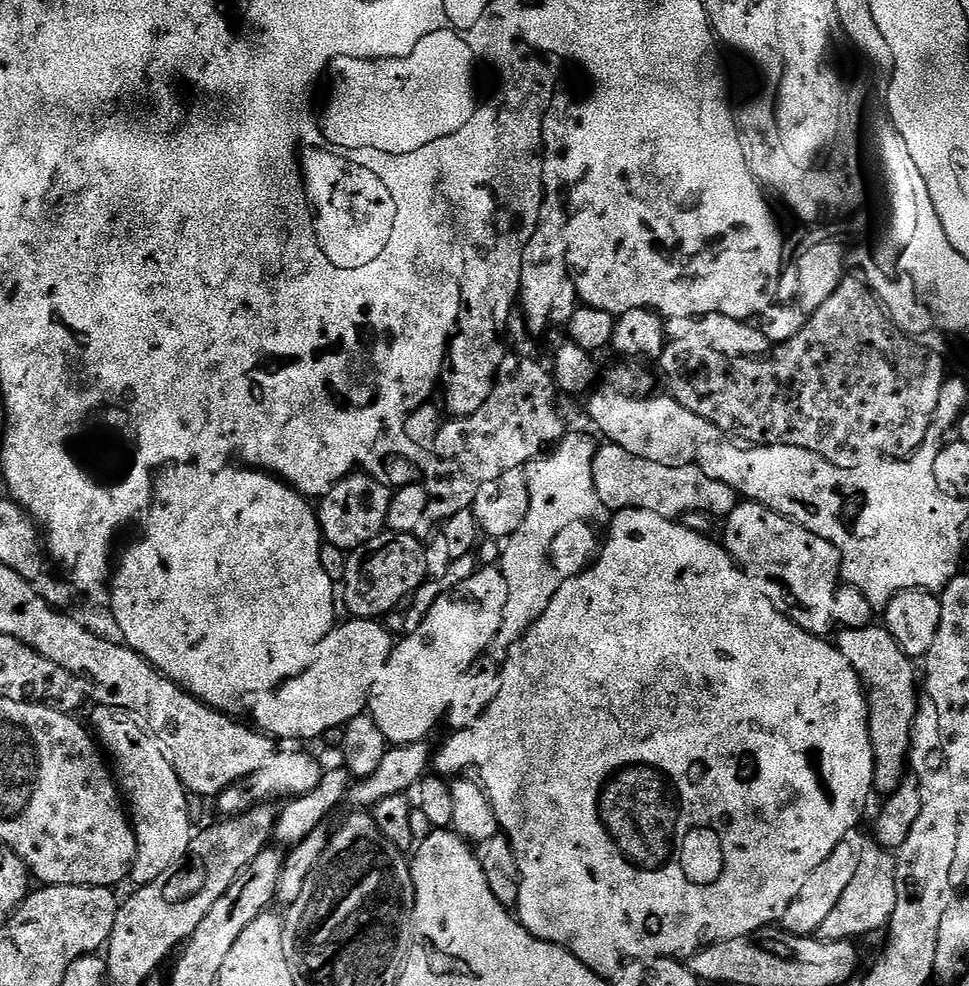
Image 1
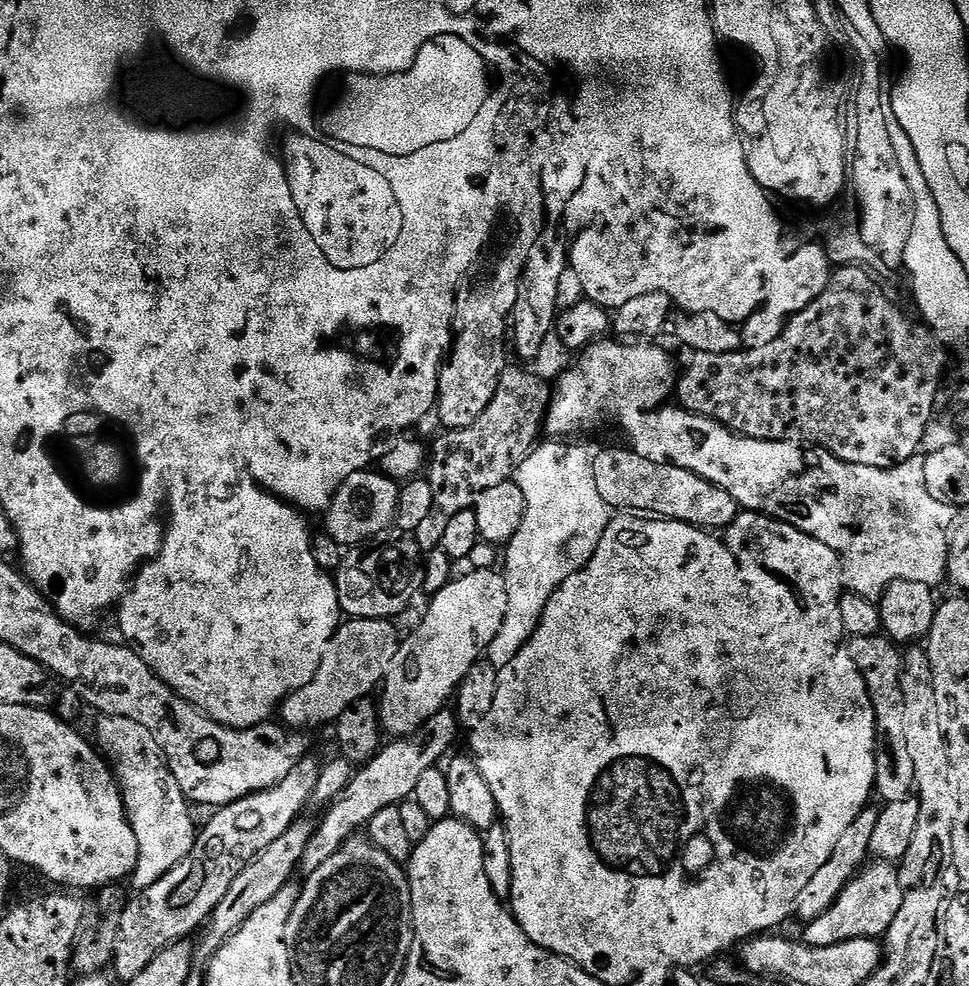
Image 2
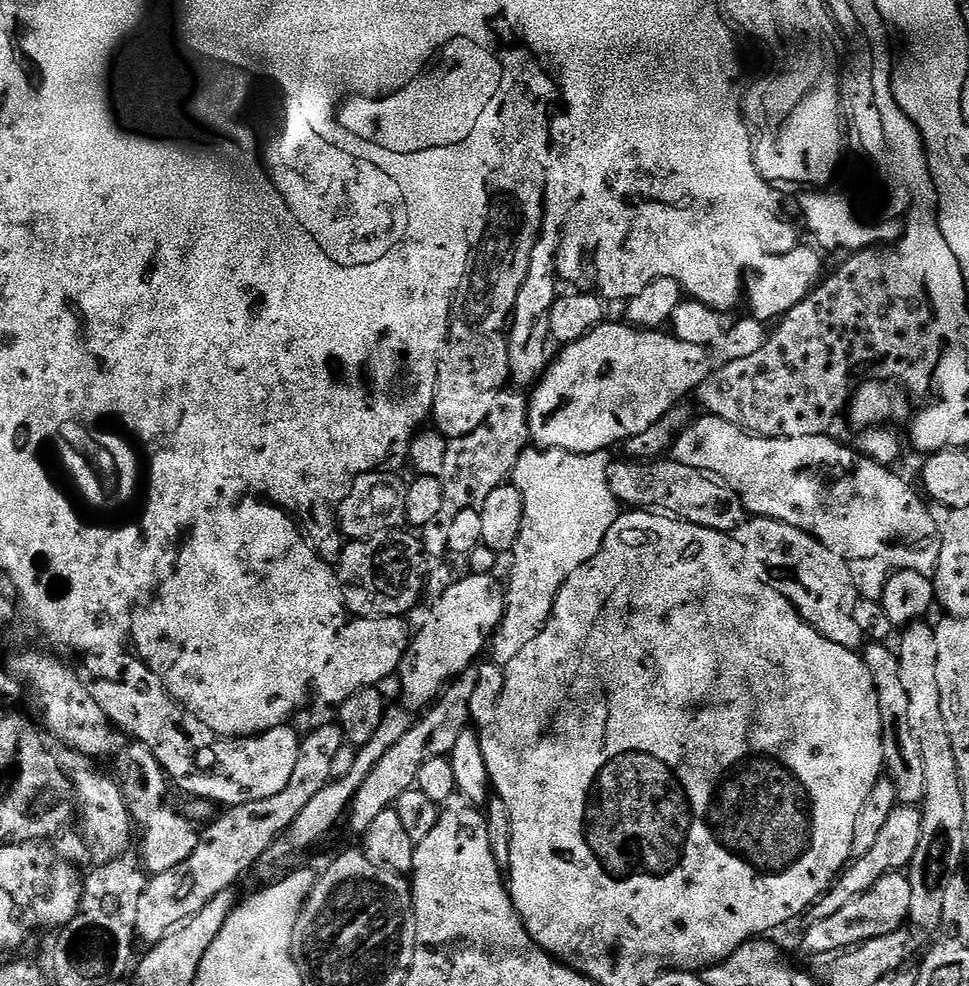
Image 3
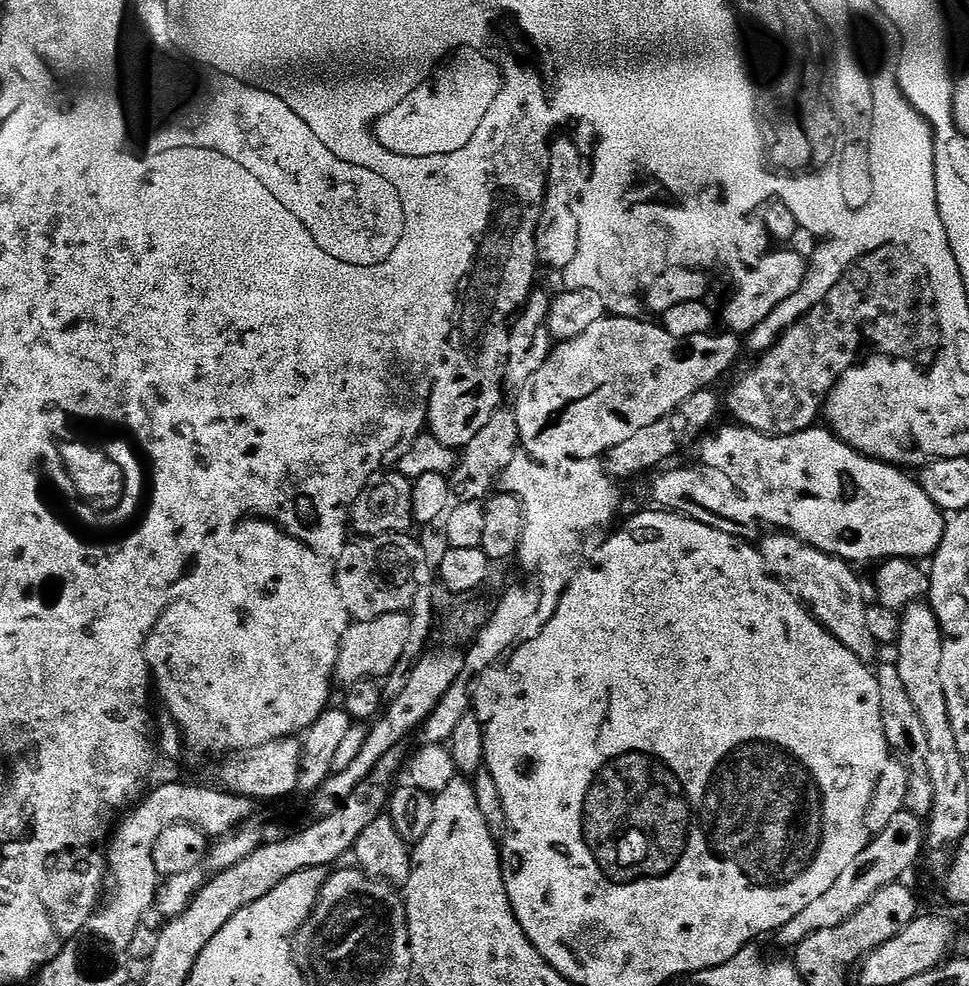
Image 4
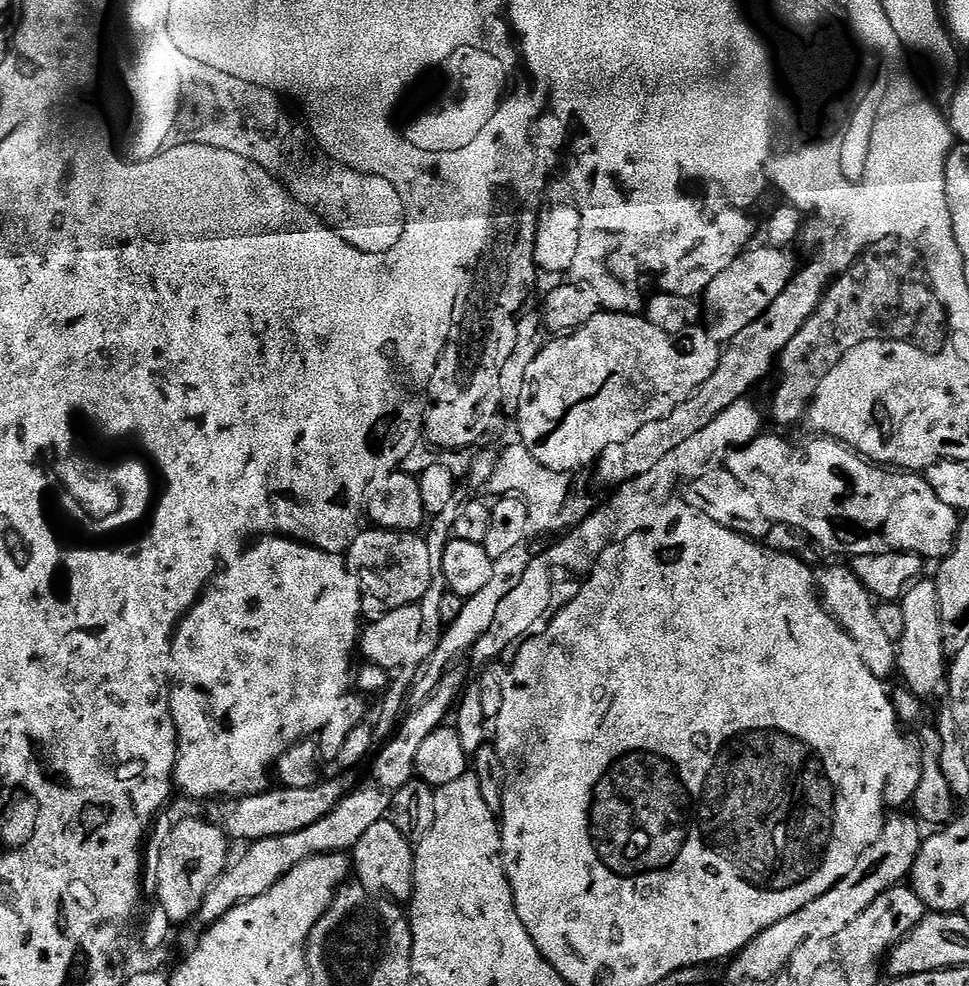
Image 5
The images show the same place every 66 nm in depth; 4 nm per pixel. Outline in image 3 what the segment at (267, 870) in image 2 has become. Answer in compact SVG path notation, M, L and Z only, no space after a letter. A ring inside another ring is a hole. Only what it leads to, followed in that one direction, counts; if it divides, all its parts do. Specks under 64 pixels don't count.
M388 706L384 712L382 722L379 723L378 730L374 731L374 736L370 738L368 744L358 748L350 774L333 778L325 788L318 790L318 794L314 794L312 801L298 813L298 818L294 818L294 822L290 822L290 826L286 829L283 836L278 837L266 850L263 863L265 865L280 864L283 860L288 860L291 856L296 856L299 852L306 851L307 848L312 847L318 840L322 839L340 819L343 821L349 811L349 804L352 803L356 791L366 781L367 775L374 770L378 762L381 761L382 756L396 742L400 742L405 737L413 725L414 716L411 716L406 709Z

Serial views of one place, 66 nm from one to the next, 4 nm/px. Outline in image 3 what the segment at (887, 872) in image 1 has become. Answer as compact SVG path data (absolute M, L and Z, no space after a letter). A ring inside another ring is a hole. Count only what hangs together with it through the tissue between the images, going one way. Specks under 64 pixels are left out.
M903 871L891 872L866 894L858 894L838 914L830 914L830 918L822 918L809 923L809 928L804 932L804 948L808 952L828 952L827 954L836 954L841 950L855 948L858 944L863 944L866 940L872 940L876 936L885 936L891 932L901 931L909 923L910 914L910 882Z

